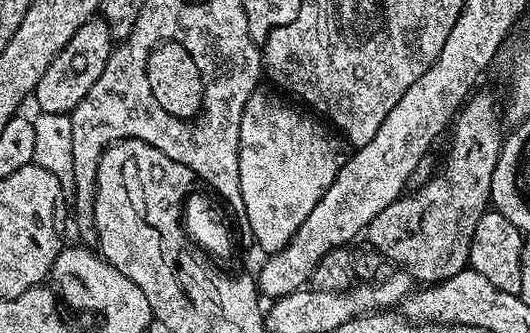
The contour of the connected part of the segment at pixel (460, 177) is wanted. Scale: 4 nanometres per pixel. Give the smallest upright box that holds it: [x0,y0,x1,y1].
[366,90,502,285]

